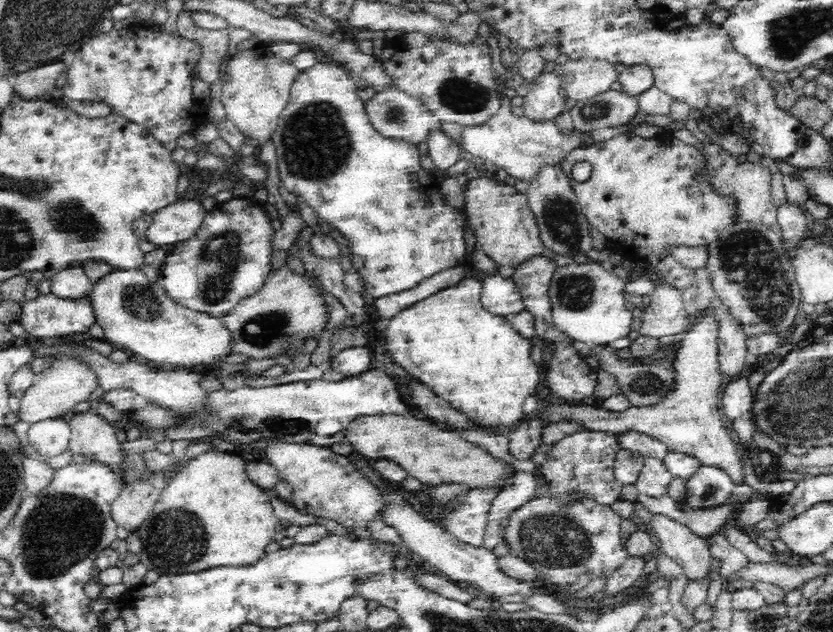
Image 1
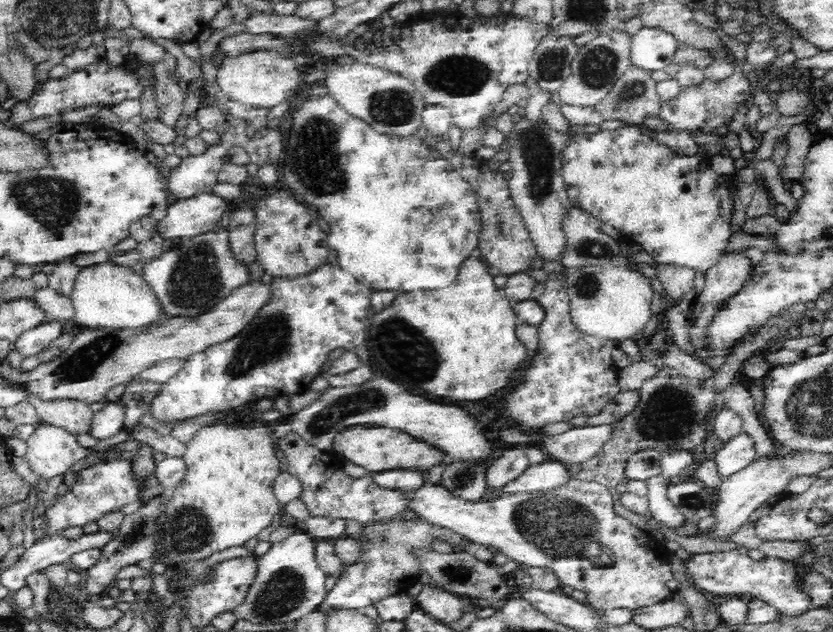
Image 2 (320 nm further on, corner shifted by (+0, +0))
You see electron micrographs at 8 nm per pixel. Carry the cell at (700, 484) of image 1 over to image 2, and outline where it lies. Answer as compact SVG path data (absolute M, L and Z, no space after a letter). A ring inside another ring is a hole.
M743 433L734 440L724 443L721 450L716 452L716 467L720 480L728 479L730 476L747 468L757 458L755 443Z

